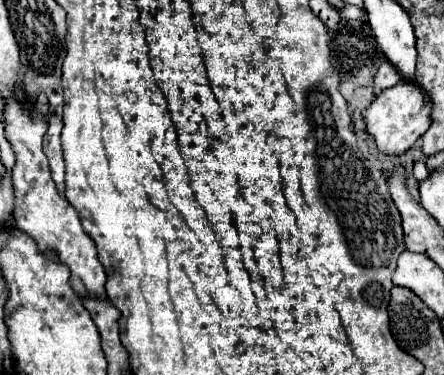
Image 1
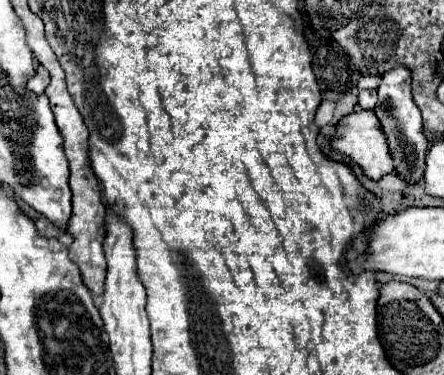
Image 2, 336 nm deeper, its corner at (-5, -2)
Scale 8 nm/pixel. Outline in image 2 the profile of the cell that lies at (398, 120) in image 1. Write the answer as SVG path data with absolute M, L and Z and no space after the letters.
M353 111L349 115L345 115L339 123L337 123L337 131L335 135L331 137L331 147L337 151L337 153L343 153L347 157L351 157L353 163L357 163L361 167L361 171L377 181L381 179L383 175L391 173L393 171L393 161L389 157L389 149L385 149L385 135L381 133L381 125L375 117L373 111Z

